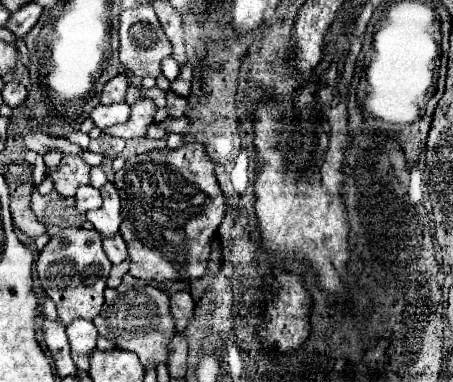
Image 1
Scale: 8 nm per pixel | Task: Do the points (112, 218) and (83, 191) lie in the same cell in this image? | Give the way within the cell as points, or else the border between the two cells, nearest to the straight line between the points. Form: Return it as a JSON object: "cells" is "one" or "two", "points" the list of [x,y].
{"cells":"two","points":[[86,213],[91,212],[92,210],[100,209],[103,206],[103,198],[99,189]]}

